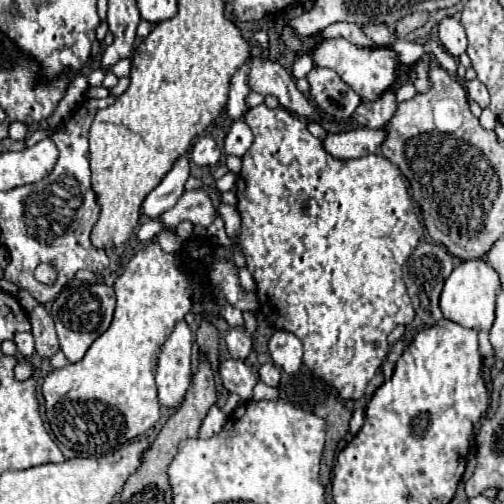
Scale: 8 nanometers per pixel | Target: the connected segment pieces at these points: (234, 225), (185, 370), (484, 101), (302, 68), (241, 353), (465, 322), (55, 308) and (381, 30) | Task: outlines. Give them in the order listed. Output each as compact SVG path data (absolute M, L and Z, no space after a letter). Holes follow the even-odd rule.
M220 202L218 214L220 214L220 218L224 220L224 226L226 226L228 236L232 238L232 236L238 232L238 228L240 228L240 214L238 214L238 210L236 210L234 206L230 206L230 204Z
M180 320L170 340L166 340L160 352L156 369L158 400L162 406L176 408L182 404L190 388L190 352L192 352L192 332L190 326Z
M470 80L466 84L466 92L468 92L468 98L470 100L474 100L474 102L480 104L480 108L490 106L490 94L488 94L486 86L480 80Z
M300 56L300 58L294 62L294 66L292 66L292 76L294 76L294 78L304 78L304 76L310 72L312 66L314 66L314 64L312 64L312 58L310 58L310 56Z
M234 328L226 336L226 346L228 346L228 352L232 354L232 358L246 360L246 356L252 350L252 336L244 328Z
M464 260L448 276L444 290L440 294L440 308L444 318L474 330L490 330L494 322L494 302L500 290L500 276L490 268L486 260Z
M82 282L82 284L68 284L66 288L62 288L62 292L52 304L52 318L60 338L60 350L66 354L70 362L82 360L88 348L92 346L92 342L108 330L112 322L114 306L116 306L116 298L114 298L112 286ZM96 328L98 328L98 334L96 334Z
M368 24L364 26L364 32L376 46L390 46L398 40L396 34L386 24Z

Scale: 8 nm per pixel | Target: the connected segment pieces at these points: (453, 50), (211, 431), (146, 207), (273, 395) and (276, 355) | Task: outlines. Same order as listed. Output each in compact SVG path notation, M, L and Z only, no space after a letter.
M452 16L442 18L438 34L440 34L440 42L448 54L458 58L462 52L466 52L466 32L456 18L452 18Z
M212 406L210 412L206 414L202 426L200 426L198 436L200 438L212 438L214 434L218 434L222 430L224 422L226 422L226 414L222 414L222 410L218 406Z
M190 152L182 154L172 166L172 170L162 178L162 182L146 196L142 204L142 214L158 218L162 212L170 210L184 194L184 184L188 178L190 178Z
M258 380L258 384L254 386L254 396L252 400L278 400L280 394L276 388L262 384L262 380Z
M284 330L274 332L274 336L268 342L268 350L270 350L272 362L288 374L294 374L302 364L302 354L304 354L302 342L290 332L284 332Z

